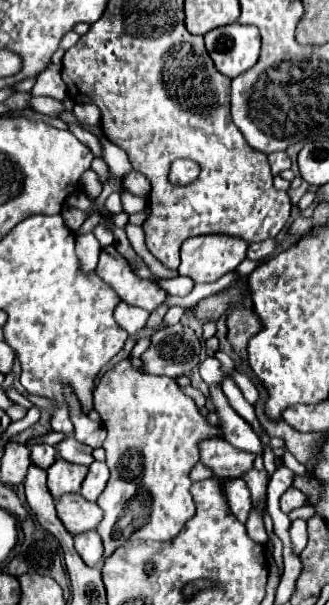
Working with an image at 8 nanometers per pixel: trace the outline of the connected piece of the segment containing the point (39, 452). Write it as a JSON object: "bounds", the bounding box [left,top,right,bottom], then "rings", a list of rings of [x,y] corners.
{"bounds":[30,444,56,470],"rings":[[[34,444],[30,446],[30,452],[32,452],[32,462],[44,470],[56,460],[56,450],[48,444]]]}

